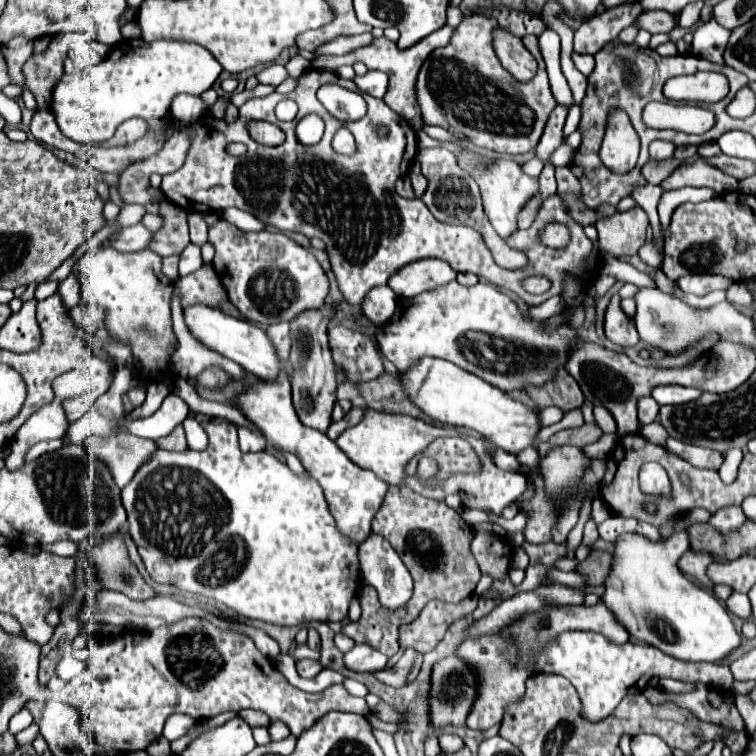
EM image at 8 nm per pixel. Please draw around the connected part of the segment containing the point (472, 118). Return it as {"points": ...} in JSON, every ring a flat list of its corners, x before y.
{"points":[[485,14,463,18,451,42,445,48,433,50,423,62,415,84,415,96,425,124,441,126,485,150,499,154,523,154,533,150,539,142,545,122,557,102,549,88,537,36,526,35,523,38,523,44,537,61,537,74,529,82,519,82,501,68,501,62,497,60,493,48,495,28,499,28,497,20]]}

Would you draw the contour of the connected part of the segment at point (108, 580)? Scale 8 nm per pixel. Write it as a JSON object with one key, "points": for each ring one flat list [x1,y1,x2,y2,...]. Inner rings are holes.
{"points":[[119,538,105,540,103,544,87,552,89,562,99,568,99,580,103,588,123,592,131,600,153,598,155,592,143,582,137,568,129,562,125,544]]}

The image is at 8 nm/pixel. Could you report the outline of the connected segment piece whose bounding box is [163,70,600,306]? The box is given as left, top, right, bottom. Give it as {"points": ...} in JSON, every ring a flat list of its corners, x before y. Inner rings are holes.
{"points":[[307,70,299,76,299,84,291,94,283,96,273,92,263,98,249,98,239,108,239,118,233,124,217,120,211,114,201,116,195,124,191,124,191,148,185,164,177,172,163,176,163,192,167,200,179,204,179,196,183,196,187,198,187,210,191,212,221,212,235,206,277,230,291,230,301,232,307,238,321,238,327,246,325,250,339,290,351,306,361,306,371,288,387,284,395,270,421,258,441,258,455,272,483,276,491,284,515,292,527,304,541,304,547,298,561,294,563,274,577,278,583,289,589,286,589,280,593,280,599,270,599,255,593,253,593,244,585,236,583,228,567,216,557,194,543,202,537,220,529,230,513,232,507,238,509,244,515,242,513,246,525,248,525,256,531,266,519,272,499,268,477,230,443,224,421,200,405,200,397,196,395,182,409,172,409,166,417,156,417,136,407,120,393,112,383,100,361,92,367,102,367,114,355,122,341,122,331,116,315,96,317,88,329,82,339,82,339,86,355,90,355,82,343,80,335,72],[283,98,291,98,299,106,299,114,291,122,281,122,275,116,275,106],[307,114,317,114,325,122,325,134,315,146,303,146,295,138,295,126],[251,120,277,124,287,136,285,142,279,146,255,142,247,130],[341,126,347,126,355,136,357,152,353,156,341,156,331,148,331,138],[379,128,387,128,387,134,381,136],[231,142,243,142,247,146,247,154,239,158,229,156,227,146],[551,222,559,222,569,228,571,240,565,248,547,248,539,242,541,230],[587,258,588,269,583,268],[529,276,547,276,547,280,551,280,551,288,541,296,529,294,523,288,523,280]]}

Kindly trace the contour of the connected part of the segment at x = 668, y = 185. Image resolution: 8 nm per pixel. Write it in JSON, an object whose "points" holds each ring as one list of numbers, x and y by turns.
{"points":[[699,158,695,162,681,164,679,168,675,168,675,172,667,180,663,180,661,186,663,190,673,190,681,186,697,186,697,188,705,186,715,190,717,194,723,194,723,192,737,190,739,182,733,176,727,176,721,168]]}

